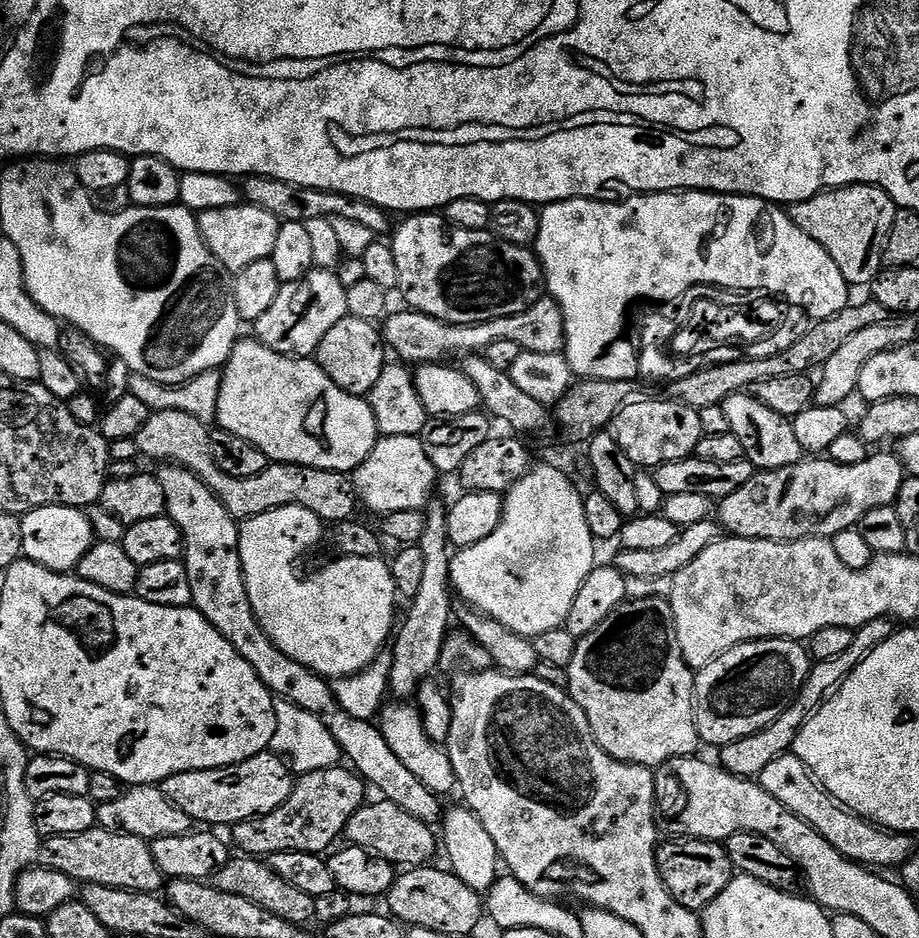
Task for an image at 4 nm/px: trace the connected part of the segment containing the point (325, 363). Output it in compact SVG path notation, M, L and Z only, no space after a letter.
M346 315L342 318L342 322L338 322L338 326L333 326L326 333L326 338L322 338L322 342L316 351L314 362L330 378L330 382L334 382L334 386L346 390L346 394L367 397L368 392L374 390L374 382L378 382L378 377L381 376L384 369L386 363L384 352L386 353L384 337L381 329L376 324L362 322L362 318Z

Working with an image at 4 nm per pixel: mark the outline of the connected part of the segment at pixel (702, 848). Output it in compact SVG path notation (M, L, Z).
M676 838L672 844L661 843L656 849L656 865L668 893L671 894L686 910L697 914L703 913L722 890L732 881L734 869L728 857L727 847L714 840L689 840Z

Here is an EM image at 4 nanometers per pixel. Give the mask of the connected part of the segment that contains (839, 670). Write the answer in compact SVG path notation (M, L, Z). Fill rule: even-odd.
M887 616L878 618L874 622L866 622L860 628L855 629L854 642L850 642L849 648L842 654L838 654L838 658L815 661L795 702L777 720L770 722L770 726L766 726L746 738L738 738L738 742L723 745L719 749L719 767L725 768L730 774L743 780L756 780L762 774L762 770L766 770L766 766L770 766L770 762L774 762L774 758L789 755L806 721L823 706L825 700L843 684L846 678L850 678L850 674L854 674L856 667L868 657L868 653L873 648L891 638L894 631L894 624L892 624L893 621Z

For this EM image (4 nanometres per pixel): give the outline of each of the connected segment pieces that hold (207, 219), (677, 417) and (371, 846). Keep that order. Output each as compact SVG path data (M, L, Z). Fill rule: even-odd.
M236 202L218 210L206 210L197 215L196 221L210 254L214 254L224 269L233 274L246 270L246 266L254 262L271 257L282 223L274 214L247 202Z
M642 398L627 404L612 419L610 431L618 446L626 450L626 458L644 470L654 470L666 462L689 459L695 453L700 439L705 436L697 409L663 398Z
M383 798L377 801L377 804L365 803L352 815L344 828L343 839L349 845L370 850L397 866L424 866L435 861L432 859L436 856L436 848L438 852L438 836L432 833L435 832L433 825L414 818L414 814L406 814L406 810L394 806L394 802Z

